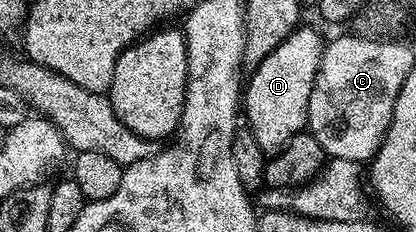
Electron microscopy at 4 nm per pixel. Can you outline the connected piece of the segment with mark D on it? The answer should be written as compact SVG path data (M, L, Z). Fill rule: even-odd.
M297 27L285 40L275 48L256 68L251 69L249 80L242 92L242 116L246 121L246 127L256 139L257 148L261 148L265 154L275 154L284 145L290 142L298 133L305 131L308 116L307 108L310 106L311 86L314 84L315 75L318 74L320 56L325 45L320 42L320 36L312 28Z

